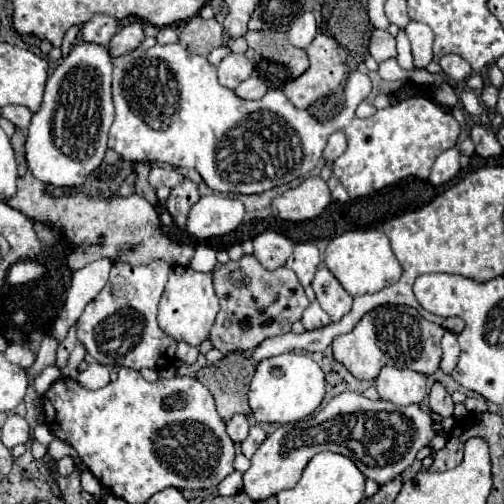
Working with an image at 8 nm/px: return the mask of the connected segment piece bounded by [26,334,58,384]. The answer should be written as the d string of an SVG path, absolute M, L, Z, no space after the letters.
M46 334L44 340L42 340L42 346L40 346L40 350L38 350L38 358L36 358L34 364L26 370L28 384L34 384L34 378L36 378L46 366L54 366L56 348L58 348L58 342L54 340L54 336L52 336L52 334Z

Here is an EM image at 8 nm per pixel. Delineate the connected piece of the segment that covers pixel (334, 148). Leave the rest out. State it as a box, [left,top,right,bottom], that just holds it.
[324,132,346,162]

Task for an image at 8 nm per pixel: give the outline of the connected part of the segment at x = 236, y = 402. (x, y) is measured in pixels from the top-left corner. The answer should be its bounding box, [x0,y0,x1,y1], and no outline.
[196,352,254,420]

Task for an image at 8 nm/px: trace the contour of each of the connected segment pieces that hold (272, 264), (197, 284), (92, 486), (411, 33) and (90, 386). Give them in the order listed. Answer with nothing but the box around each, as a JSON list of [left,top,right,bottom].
[[254,230,292,270],[158,266,220,346],[80,470,100,496],[404,22,434,68],[78,364,110,390]]

